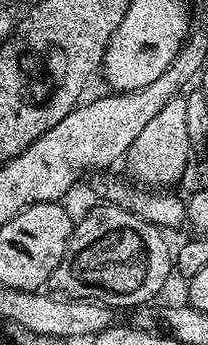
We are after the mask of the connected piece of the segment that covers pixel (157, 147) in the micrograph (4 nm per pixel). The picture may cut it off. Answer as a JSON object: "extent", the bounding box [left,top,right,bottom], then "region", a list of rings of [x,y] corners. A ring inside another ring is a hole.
{"extent":[127,96,191,187],"region":[[[178,96],[159,110],[159,115],[147,124],[131,145],[127,154],[128,176],[146,187],[173,187],[180,182],[186,169],[190,168],[191,146],[187,135],[187,103]]]}

